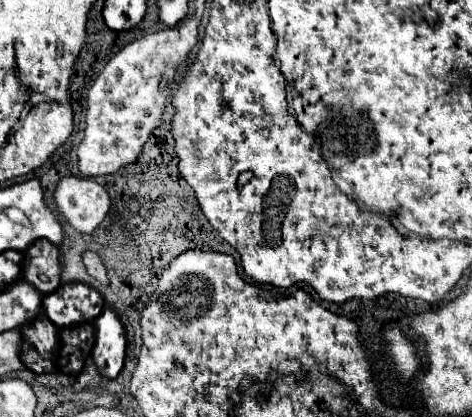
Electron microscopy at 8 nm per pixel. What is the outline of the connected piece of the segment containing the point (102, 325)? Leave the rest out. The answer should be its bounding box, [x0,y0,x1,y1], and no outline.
[93,307,127,379]

